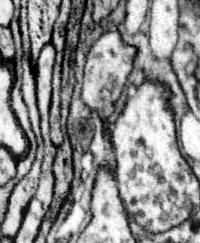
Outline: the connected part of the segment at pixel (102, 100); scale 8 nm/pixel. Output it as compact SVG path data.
M116 29L104 33L94 47L88 53L88 61L84 67L84 89L82 89L82 99L84 103L98 111L104 119L108 117L108 113L114 107L114 101L120 97L120 91L124 87L124 83L128 81L128 75L132 71L132 57L134 57L134 47L124 45L124 41L120 39L120 33Z

